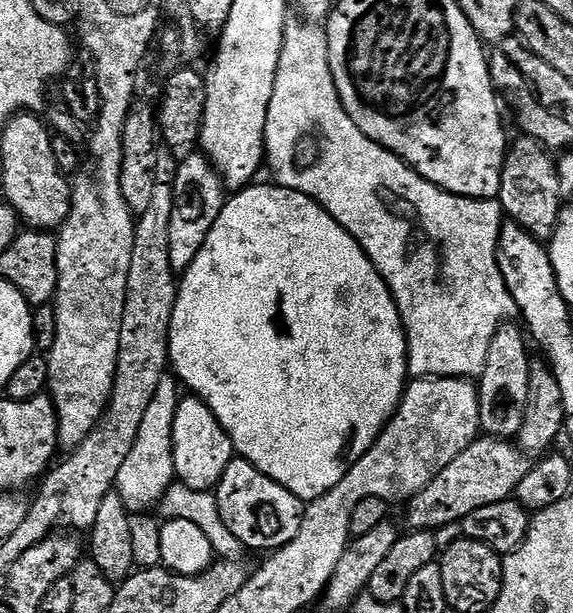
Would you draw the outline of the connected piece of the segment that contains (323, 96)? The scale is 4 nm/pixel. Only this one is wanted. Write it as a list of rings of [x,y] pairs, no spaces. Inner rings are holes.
[[[287,21],[284,44],[280,52],[280,68],[276,72],[276,88],[272,92],[272,104],[268,104],[268,116],[266,117],[266,152],[265,161],[268,170],[274,173],[273,181],[279,186],[295,190],[301,194],[319,202],[344,229],[358,241],[360,248],[372,260],[372,264],[380,272],[380,276],[386,281],[386,287],[398,305],[398,311],[402,317],[402,323],[406,329],[406,368],[411,379],[415,378],[469,378],[477,379],[484,368],[484,360],[488,360],[488,344],[492,342],[492,336],[498,331],[498,327],[507,320],[513,319],[518,314],[517,304],[505,287],[504,278],[497,267],[498,236],[504,223],[504,211],[502,203],[488,198],[462,198],[459,194],[449,194],[447,190],[440,189],[436,184],[424,180],[411,166],[407,166],[390,150],[386,150],[378,142],[373,142],[348,116],[348,112],[338,99],[336,84],[332,80],[332,68],[328,60],[328,40],[325,29],[305,21]]]

